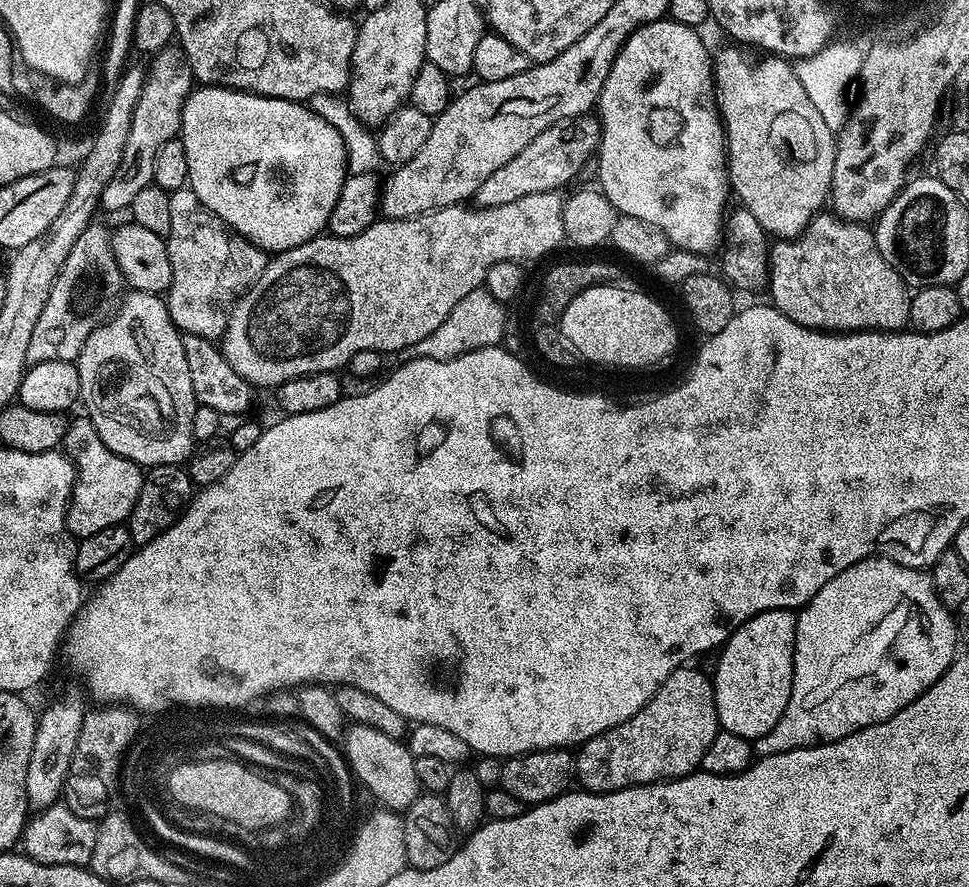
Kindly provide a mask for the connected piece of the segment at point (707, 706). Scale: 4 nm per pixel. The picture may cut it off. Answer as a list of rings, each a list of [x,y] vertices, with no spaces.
[[[696,666],[674,670],[634,718],[579,745],[574,776],[587,791],[617,792],[635,784],[676,780],[700,768],[706,746],[714,742],[721,727],[712,681],[692,667]]]

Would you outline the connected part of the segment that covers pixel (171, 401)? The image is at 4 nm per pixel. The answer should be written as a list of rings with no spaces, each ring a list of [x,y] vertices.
[[[129,291],[123,297],[122,303],[117,307],[111,319],[101,324],[99,328],[96,328],[90,338],[86,338],[86,346],[82,346],[80,357],[74,363],[78,370],[78,378],[80,379],[82,408],[84,404],[85,410],[88,411],[85,412],[87,419],[91,420],[98,438],[102,438],[102,442],[106,442],[106,446],[110,450],[114,450],[114,454],[139,464],[145,469],[157,468],[163,464],[183,465],[193,455],[192,419],[198,407],[196,395],[194,394],[194,382],[190,378],[190,366],[186,366],[186,350],[182,346],[182,333],[177,328],[176,323],[170,318],[167,303],[157,293]]]

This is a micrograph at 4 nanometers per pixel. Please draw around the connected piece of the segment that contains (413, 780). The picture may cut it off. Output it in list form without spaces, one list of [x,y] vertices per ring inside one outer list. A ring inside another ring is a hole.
[[[349,723],[342,741],[343,759],[357,781],[368,787],[368,792],[377,800],[377,805],[397,814],[403,813],[422,794],[418,774],[414,771],[416,757],[408,749],[404,740],[390,738],[390,734],[382,734],[382,730],[374,730],[374,726]]]

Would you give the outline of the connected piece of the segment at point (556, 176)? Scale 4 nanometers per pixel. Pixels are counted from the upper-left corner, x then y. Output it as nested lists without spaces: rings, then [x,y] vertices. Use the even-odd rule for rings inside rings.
[[[595,115],[579,117],[575,120],[560,120],[551,124],[522,154],[510,158],[502,170],[494,170],[486,182],[476,191],[474,200],[479,207],[506,206],[526,194],[542,194],[563,189],[563,184],[573,183],[577,179],[583,164],[594,156],[600,147],[600,121]]]

